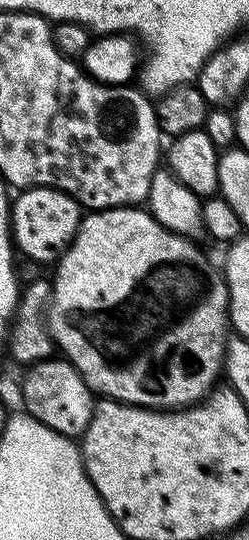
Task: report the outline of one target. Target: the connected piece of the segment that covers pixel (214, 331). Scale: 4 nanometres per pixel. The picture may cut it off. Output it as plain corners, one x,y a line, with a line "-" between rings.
140,206
135,207
112,207
106,211
89,211
88,214
82,218
81,228
77,230
77,238
73,240
73,244
66,249
65,254
61,256
59,262
56,264
57,276
52,276
51,286
53,288
52,297
50,299
48,319
49,328
51,329
53,342
58,347
58,350
68,359
70,363
76,368
82,377
85,379
85,384
89,386
98,396
106,399
115,399
118,403
128,403
134,407
148,407
150,409
172,409
172,408
186,408
190,405
196,405
206,398
218,386
219,380
222,378
223,368
227,363
227,348
231,338
231,324
229,313
229,287
225,281
225,276
217,267
204,255
203,252
197,248
198,244
189,238
175,234
174,231
169,231
163,225
159,225
159,221
155,221
155,217
149,214
148,210
142,209

